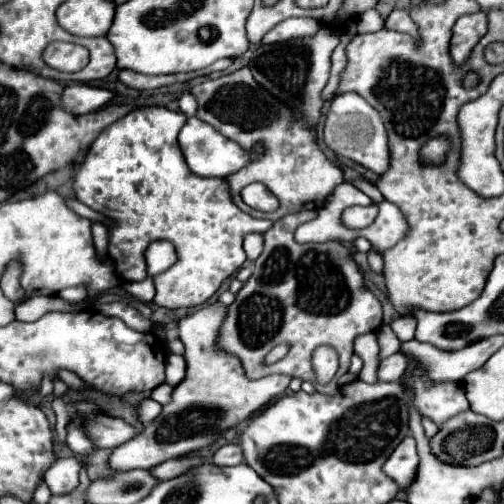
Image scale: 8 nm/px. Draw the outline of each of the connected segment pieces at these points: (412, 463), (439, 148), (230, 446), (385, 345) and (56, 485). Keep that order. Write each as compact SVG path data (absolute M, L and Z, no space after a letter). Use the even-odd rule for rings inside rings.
M409 435L391 453L387 463L383 465L383 471L389 477L393 477L401 489L405 489L415 477L417 463L419 463L419 457L417 457L417 449L415 449L415 439Z
M437 137L437 139L429 141L429 143L425 145L425 149L421 149L421 159L423 159L423 163L439 165L439 163L443 163L447 151L449 151L449 141L447 141L447 137Z
M227 443L223 447L219 447L213 455L213 463L215 465L237 465L243 463L243 451L237 443Z
M381 325L381 327L375 331L375 335L377 335L379 347L381 347L381 351L379 351L379 357L381 357L381 359L385 359L385 357L389 357L389 355L393 355L393 353L399 351L401 341L397 339L397 335L393 333L393 329L391 329L389 325Z
M63 457L57 459L47 471L45 477L47 485L53 495L65 495L73 491L73 487L79 485L79 471L81 471L81 461L75 457Z

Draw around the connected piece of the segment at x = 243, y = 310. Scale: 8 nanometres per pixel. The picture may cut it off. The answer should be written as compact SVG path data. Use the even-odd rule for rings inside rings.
M297 211L285 215L263 233L263 253L255 261L253 275L227 311L219 347L237 355L251 379L269 373L285 373L303 381L317 381L311 357L319 345L329 345L339 353L339 371L327 385L315 383L315 389L325 395L335 395L339 391L337 379L349 371L353 339L381 325L381 303L363 285L363 275L343 243L337 241L337 255L331 255L331 243L299 245L293 239L295 229L303 223L307 223L307 219L303 219L303 211ZM279 343L291 345L287 357L277 367L265 367L265 355Z

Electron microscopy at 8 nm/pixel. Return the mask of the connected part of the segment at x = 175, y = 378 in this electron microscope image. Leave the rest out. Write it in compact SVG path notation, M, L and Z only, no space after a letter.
M169 355L169 357L167 357L165 375L167 375L165 381L167 381L169 385L173 385L173 387L185 377L185 359L183 359L183 355Z

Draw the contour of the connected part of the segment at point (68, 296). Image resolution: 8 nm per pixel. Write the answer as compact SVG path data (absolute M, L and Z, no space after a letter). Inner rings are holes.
M83 285L71 287L60 291L58 296L66 300L67 303L71 303L71 305L77 305L77 303L81 303L83 299L87 298L87 289Z

